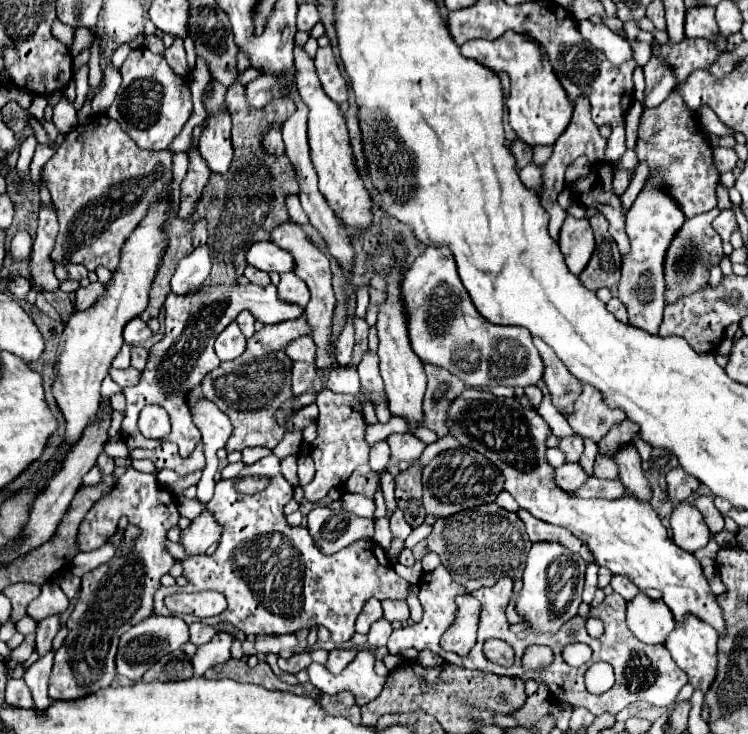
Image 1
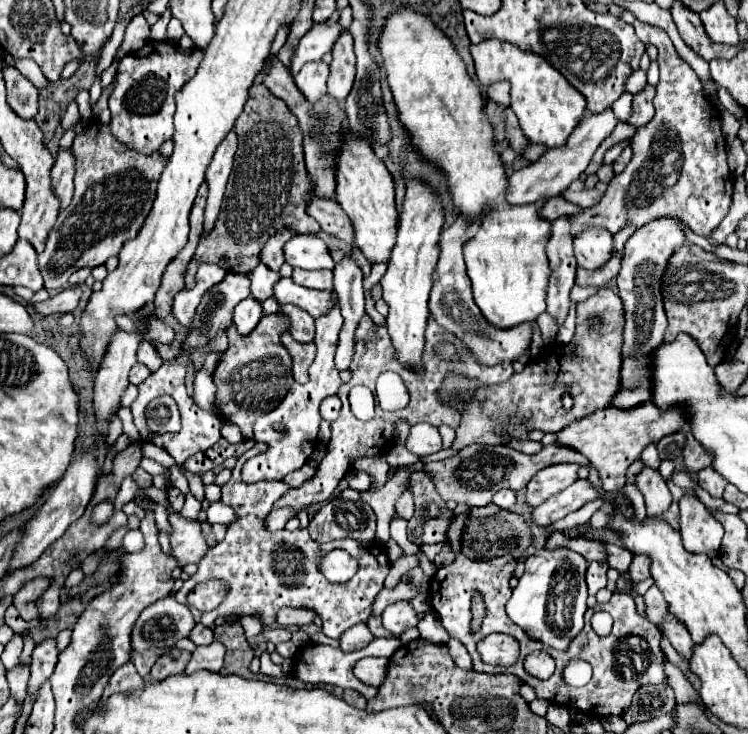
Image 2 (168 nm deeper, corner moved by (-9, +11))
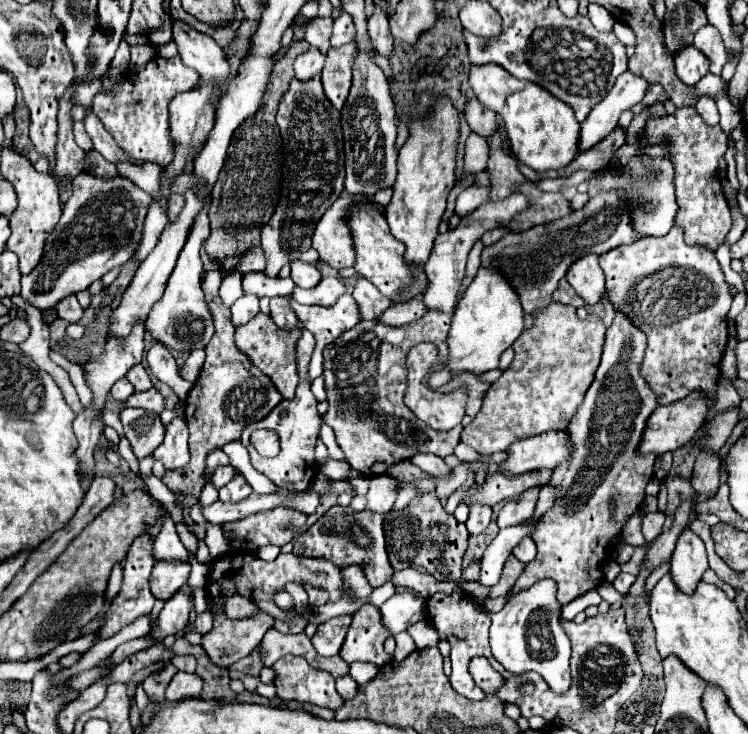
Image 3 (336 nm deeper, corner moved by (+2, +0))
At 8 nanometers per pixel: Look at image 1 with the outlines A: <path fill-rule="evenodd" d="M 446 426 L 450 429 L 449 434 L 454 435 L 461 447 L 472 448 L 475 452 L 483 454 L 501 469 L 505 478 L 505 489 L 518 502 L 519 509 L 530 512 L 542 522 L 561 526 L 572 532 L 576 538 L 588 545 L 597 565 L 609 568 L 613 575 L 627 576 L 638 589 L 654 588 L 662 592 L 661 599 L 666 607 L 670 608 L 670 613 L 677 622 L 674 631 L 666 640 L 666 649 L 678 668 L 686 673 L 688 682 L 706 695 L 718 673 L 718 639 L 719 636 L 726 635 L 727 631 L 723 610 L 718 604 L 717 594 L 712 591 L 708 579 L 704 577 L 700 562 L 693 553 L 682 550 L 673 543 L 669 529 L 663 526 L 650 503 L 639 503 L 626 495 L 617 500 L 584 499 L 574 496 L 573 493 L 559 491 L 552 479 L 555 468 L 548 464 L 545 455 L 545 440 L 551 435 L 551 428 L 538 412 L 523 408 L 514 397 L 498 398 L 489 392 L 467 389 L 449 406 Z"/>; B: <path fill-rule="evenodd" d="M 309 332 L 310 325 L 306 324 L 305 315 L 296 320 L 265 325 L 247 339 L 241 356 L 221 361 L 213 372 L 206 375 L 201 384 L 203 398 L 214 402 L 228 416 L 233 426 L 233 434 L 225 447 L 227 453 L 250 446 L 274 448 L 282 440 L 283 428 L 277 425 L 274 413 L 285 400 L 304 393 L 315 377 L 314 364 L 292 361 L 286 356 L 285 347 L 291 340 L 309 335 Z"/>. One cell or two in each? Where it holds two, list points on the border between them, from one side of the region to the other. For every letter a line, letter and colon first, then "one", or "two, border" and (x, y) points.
A: two, border (677, 624), (682, 623), (691, 614), (707, 623), (718, 637)
B: two, border (293, 361), (290, 368), (290, 390), (293, 395)

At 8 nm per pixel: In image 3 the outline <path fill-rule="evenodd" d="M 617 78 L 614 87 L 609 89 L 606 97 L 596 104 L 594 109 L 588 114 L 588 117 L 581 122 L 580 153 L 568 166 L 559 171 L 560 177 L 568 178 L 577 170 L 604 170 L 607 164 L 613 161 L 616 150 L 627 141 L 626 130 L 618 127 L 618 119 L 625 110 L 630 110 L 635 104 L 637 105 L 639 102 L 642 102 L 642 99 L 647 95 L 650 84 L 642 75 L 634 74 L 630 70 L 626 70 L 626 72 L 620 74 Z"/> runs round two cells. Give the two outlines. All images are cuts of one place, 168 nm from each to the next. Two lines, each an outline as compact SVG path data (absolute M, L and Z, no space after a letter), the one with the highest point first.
M626 70L617 78L606 97L596 104L588 117L581 122L580 153L611 134L619 126L620 115L641 103L647 95L650 84L642 75Z
M617 127L608 134L604 140L600 140L588 148L578 153L578 156L563 170L559 171L559 176L568 178L572 176L577 170L587 171L602 171L606 168L610 161L613 161L616 150L618 150L627 141L626 130Z

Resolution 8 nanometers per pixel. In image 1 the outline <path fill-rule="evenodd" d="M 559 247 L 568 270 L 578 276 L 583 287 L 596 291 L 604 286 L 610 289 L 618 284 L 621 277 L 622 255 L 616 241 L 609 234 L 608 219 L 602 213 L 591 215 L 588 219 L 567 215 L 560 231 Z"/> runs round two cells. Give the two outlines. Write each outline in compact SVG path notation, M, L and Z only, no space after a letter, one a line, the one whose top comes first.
M602 213L591 215L588 219L593 228L596 246L589 264L578 275L579 283L590 291L604 286L610 289L620 280L622 255L616 241L609 234L608 219Z
M567 215L560 231L559 247L572 274L578 276L586 268L595 246L594 232L589 219Z

